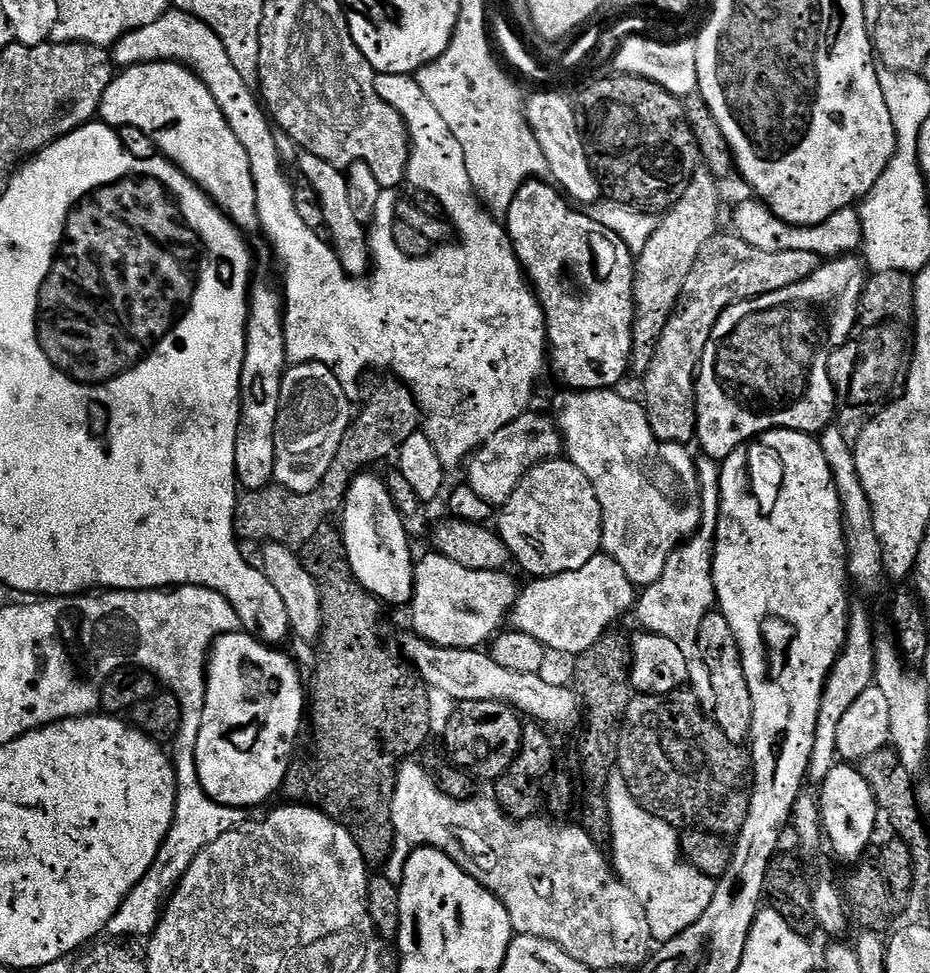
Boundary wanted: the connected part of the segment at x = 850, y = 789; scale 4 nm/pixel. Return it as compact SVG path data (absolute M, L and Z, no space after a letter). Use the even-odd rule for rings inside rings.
M840 766L844 768L836 768L824 780L824 785L818 791L818 801L820 805L821 822L823 824L823 835L826 837L827 843L832 843L832 848L844 860L856 860L860 855L862 857L869 851L870 845L873 843L872 835L876 832L876 816L878 820L878 809L876 806L876 798L870 786L866 782L866 778L861 774L859 767L856 766Z

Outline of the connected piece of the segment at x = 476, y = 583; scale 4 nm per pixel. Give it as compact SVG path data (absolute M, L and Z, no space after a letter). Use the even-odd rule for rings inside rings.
M435 550L429 552L429 556L424 556L421 560L419 557L416 564L416 591L412 593L410 601L411 627L418 636L440 647L479 649L487 645L505 627L516 604L518 587L516 588L515 578L507 576L509 573L504 570L470 570L466 566L458 566L458 562L441 556Z

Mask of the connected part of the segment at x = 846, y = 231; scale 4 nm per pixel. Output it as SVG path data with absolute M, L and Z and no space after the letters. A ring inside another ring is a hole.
M751 198L736 208L735 235L740 236L747 244L767 252L785 252L786 250L810 250L817 252L821 258L835 258L852 254L863 245L864 232L859 211L855 207L838 210L823 224L811 228L802 228L784 223L770 211L768 205L759 199Z

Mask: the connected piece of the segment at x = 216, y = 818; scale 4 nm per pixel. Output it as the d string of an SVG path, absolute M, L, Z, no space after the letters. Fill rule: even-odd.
M181 791L179 793L176 823L169 830L164 845L160 847L160 857L156 859L154 866L150 866L150 870L144 875L142 882L138 882L138 886L134 886L134 890L130 890L130 894L122 902L122 906L116 911L112 921L108 923L106 932L107 935L112 935L109 937L151 937L160 922L166 901L188 872L189 866L199 852L213 844L218 838L222 838L222 834L226 834L231 828L249 823L249 813L243 808L229 808L212 802L207 805L209 807L207 812L203 808L203 804L206 804L205 797L199 791L196 792Z

